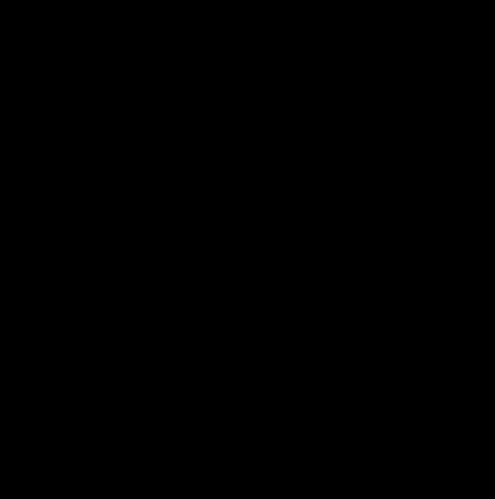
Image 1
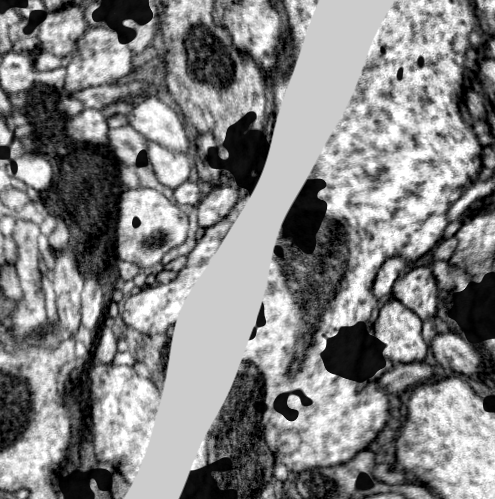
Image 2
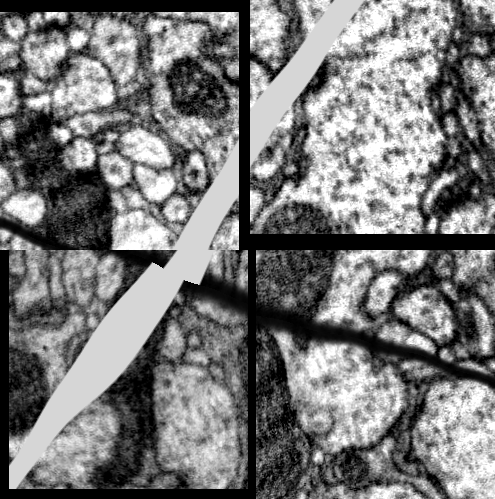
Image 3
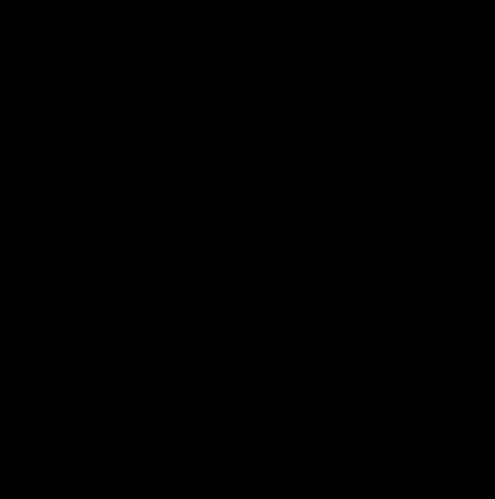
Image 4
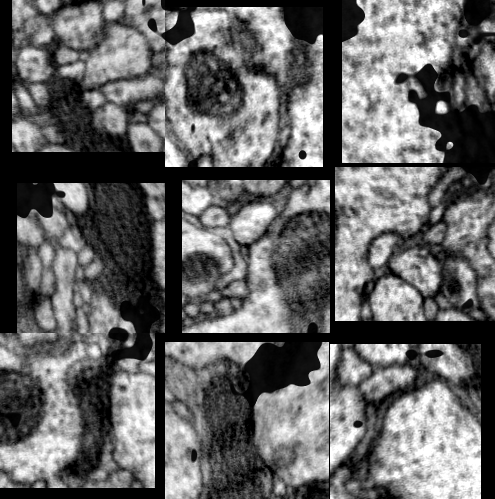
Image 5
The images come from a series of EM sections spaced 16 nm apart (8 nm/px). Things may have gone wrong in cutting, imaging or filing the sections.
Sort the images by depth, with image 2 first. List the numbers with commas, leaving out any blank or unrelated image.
2, 3, 5

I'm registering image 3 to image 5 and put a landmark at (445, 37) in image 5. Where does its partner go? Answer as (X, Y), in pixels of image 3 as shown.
(434, 52)

